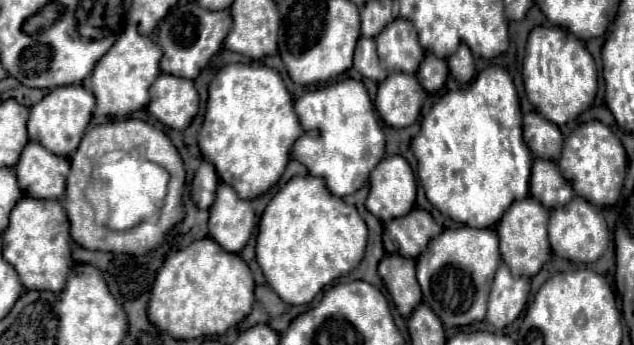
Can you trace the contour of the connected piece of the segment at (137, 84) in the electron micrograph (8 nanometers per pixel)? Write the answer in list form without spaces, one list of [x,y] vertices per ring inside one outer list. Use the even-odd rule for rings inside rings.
[[[126,26],[126,30],[118,36],[118,40],[112,44],[108,54],[100,58],[92,72],[92,94],[96,98],[96,112],[102,116],[122,118],[136,110],[142,110],[150,102],[148,88],[160,74],[160,62],[162,50],[158,44],[152,42],[152,38],[142,36],[136,26]]]

